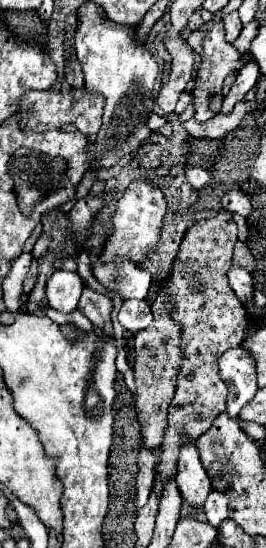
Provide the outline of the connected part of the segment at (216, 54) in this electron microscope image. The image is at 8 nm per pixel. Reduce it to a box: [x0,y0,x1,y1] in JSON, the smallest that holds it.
[192,20,242,124]

